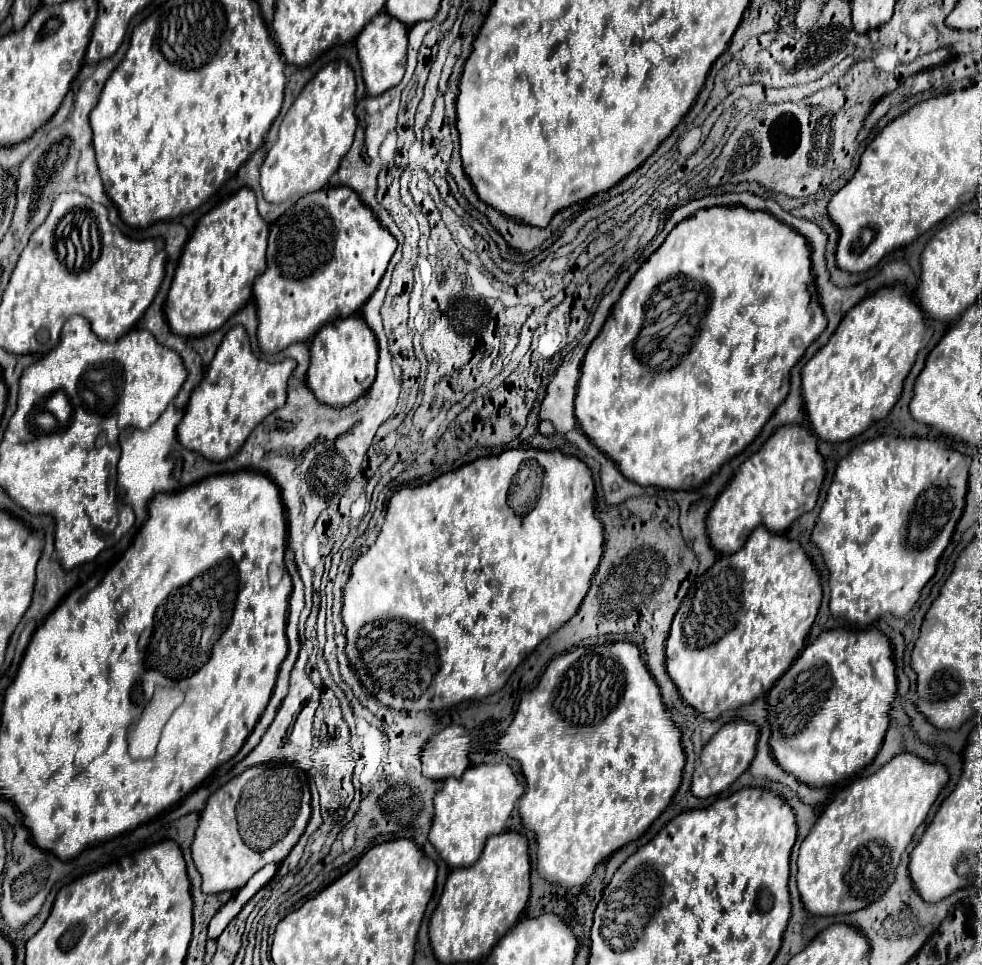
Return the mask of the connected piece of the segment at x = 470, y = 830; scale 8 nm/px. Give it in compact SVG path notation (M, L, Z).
M507 763L469 767L461 779L447 779L435 795L435 819L429 833L431 845L451 867L473 865L483 851L485 839L503 831L521 795L523 787Z

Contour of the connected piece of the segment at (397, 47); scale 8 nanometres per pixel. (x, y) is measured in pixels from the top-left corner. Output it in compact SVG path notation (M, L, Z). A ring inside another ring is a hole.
M381 11L357 37L357 55L363 69L363 81L369 95L381 95L389 91L403 79L405 61L407 61L407 25L389 17L389 13Z

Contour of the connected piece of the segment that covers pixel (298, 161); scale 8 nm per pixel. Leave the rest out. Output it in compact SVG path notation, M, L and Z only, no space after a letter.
M347 61L327 63L297 95L281 121L279 137L261 167L261 191L265 201L283 203L293 195L307 195L327 185L349 151L357 127L355 119L355 75Z

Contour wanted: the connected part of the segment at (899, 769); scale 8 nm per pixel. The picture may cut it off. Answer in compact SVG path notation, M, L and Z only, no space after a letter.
M905 751L895 755L889 763L885 763L879 771L869 777L857 779L843 791L835 795L835 799L827 805L823 815L813 825L811 833L805 837L799 849L797 859L797 887L801 893L801 901L805 911L817 917L853 913L871 905L881 897L889 885L893 885L895 869L901 863L901 855L913 839L917 827L927 819L927 813L943 787L949 781L949 771L941 763L927 763L925 759Z

